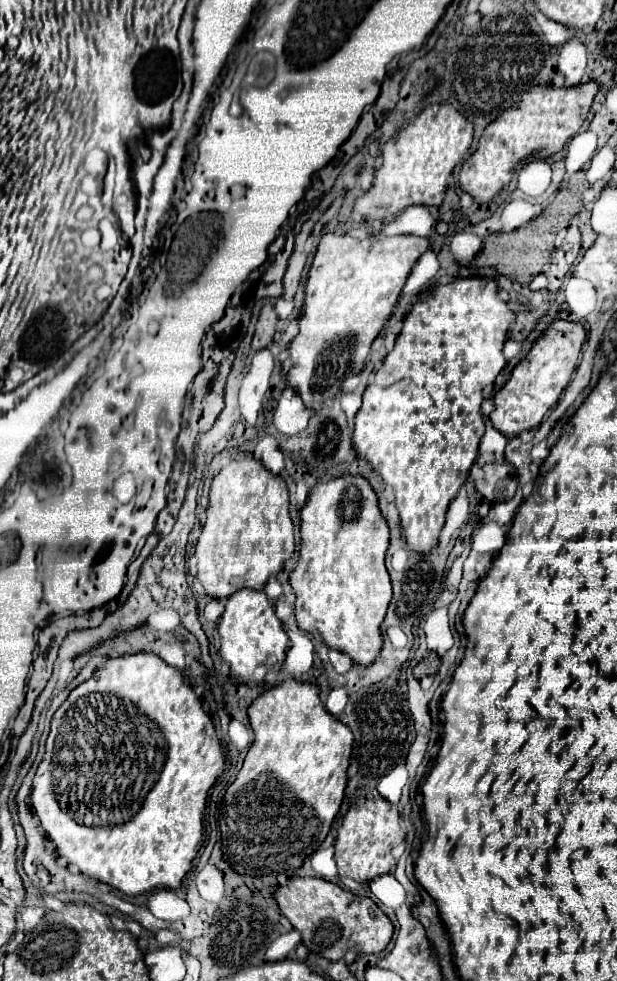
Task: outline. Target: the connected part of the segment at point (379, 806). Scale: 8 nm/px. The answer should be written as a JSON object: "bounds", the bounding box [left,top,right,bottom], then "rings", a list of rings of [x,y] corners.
{"bounds":[335,790,407,882],"rings":[[[361,790],[353,796],[349,812],[343,818],[335,840],[335,862],[339,876],[353,878],[357,882],[369,882],[377,876],[391,874],[397,866],[397,860],[391,856],[391,850],[403,844],[407,834],[401,828],[401,816],[395,804],[387,802],[377,790]]]}

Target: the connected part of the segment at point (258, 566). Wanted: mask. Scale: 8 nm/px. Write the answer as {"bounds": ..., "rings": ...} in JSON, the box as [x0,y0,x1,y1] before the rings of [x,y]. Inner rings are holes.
{"bounds":[195,456,295,600],"rings":[[[245,456],[221,468],[221,472],[211,482],[209,498],[211,498],[211,504],[207,508],[207,520],[203,524],[201,536],[195,546],[197,580],[201,582],[205,594],[215,600],[225,600],[241,588],[263,590],[267,580],[279,574],[287,558],[291,558],[295,552],[293,524],[289,518],[289,494],[283,478],[273,476],[253,456]]]}

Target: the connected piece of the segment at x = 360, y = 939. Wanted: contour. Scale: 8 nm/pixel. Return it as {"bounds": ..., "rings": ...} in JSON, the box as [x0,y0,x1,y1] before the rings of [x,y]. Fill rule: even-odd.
{"bounds":[275,878,393,960],"rings":[[[291,878],[289,884],[279,886],[275,890],[275,900],[279,904],[281,914],[293,924],[295,930],[301,932],[303,944],[311,952],[321,954],[329,960],[341,960],[353,942],[355,954],[379,954],[391,942],[393,924],[375,904],[375,918],[373,924],[365,920],[359,912],[355,912],[355,896],[343,890],[339,884],[333,884],[323,878]],[[335,922],[341,922],[335,926]],[[333,924],[333,926],[331,926]]]}

